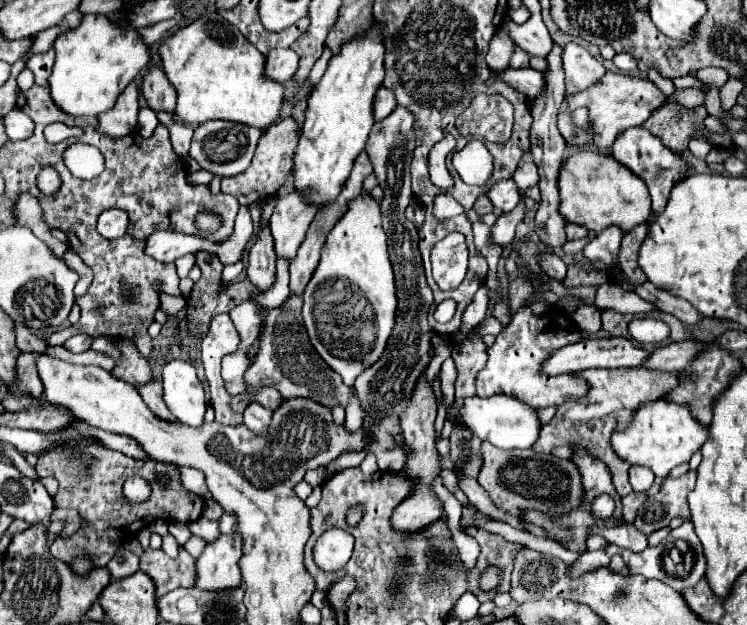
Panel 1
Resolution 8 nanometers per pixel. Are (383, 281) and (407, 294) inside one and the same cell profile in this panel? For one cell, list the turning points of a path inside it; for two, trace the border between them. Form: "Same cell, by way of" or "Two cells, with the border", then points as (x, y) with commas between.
Two cells, with the border (372, 366), (384, 354), (396, 326), (397, 317), (395, 277), (387, 248), (387, 235), (381, 226), (382, 218), (379, 203)

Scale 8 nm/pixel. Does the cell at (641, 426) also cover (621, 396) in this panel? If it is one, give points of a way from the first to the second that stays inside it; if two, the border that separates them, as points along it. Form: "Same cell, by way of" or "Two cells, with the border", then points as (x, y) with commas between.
Two cells, with the border (613, 433), (615, 430), (624, 430), (625, 426), (628, 426), (629, 422), (633, 421), (637, 410), (642, 405), (657, 400)

